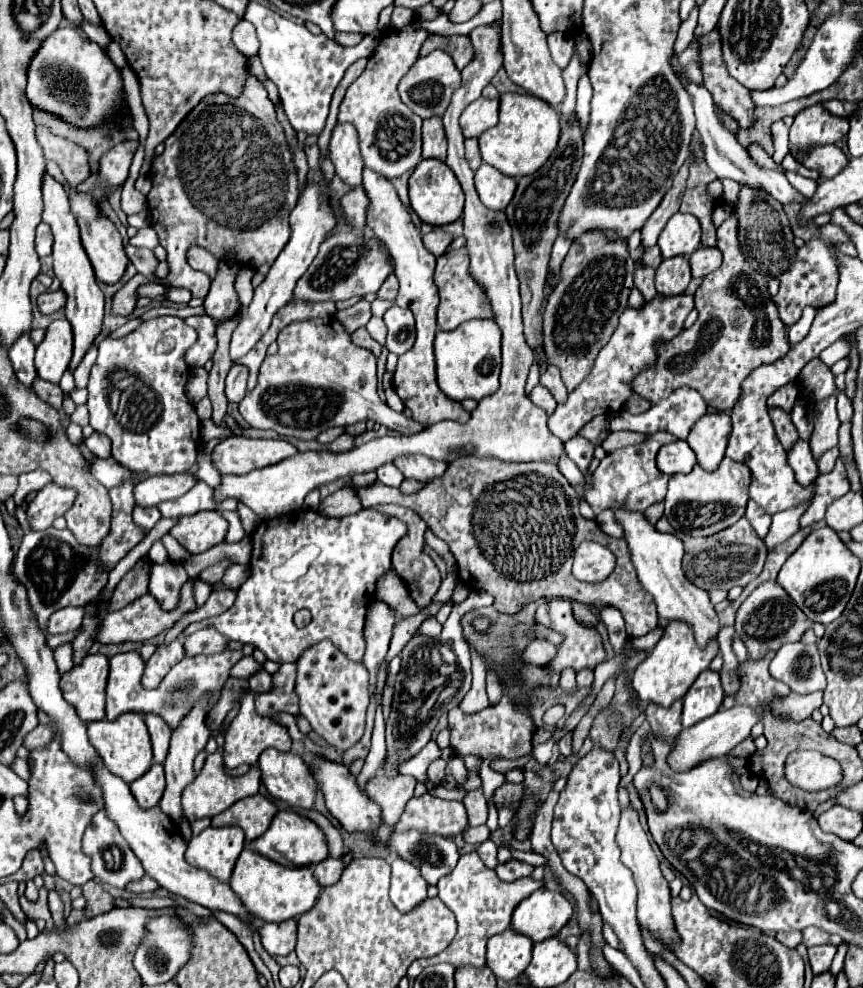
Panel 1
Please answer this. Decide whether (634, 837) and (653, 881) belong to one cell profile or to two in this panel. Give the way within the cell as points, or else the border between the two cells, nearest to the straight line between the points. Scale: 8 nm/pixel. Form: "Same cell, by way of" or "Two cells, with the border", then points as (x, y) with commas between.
Same cell, by way of (639, 861)

